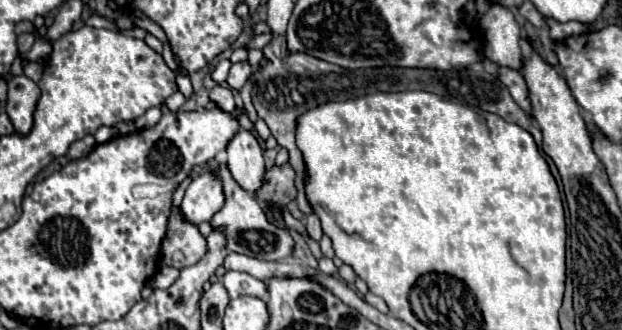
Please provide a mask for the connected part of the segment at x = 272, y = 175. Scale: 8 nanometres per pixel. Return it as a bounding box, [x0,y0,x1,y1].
[256,165,296,205]

